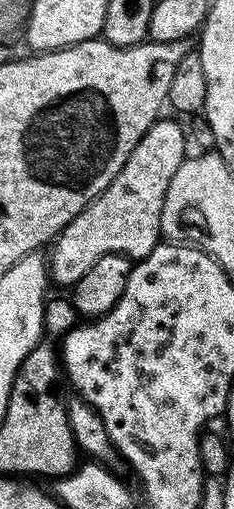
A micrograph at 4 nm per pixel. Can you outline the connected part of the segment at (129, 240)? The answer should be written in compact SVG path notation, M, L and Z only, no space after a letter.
M160 117L151 125L148 133L144 133L144 137L136 145L136 149L132 149L124 169L120 169L120 173L110 182L108 189L101 191L53 240L48 251L48 275L53 282L55 279L60 286L66 289L73 288L74 284L80 281L80 277L84 277L84 273L92 269L96 261L100 261L100 257L125 255L127 259L137 261L148 257L148 253L152 253L154 246L160 242L164 197L168 193L168 185L172 185L172 176L175 175L176 169L180 169L180 165L188 157L187 132L186 135L182 132L177 118L174 118L175 120L166 118Z

